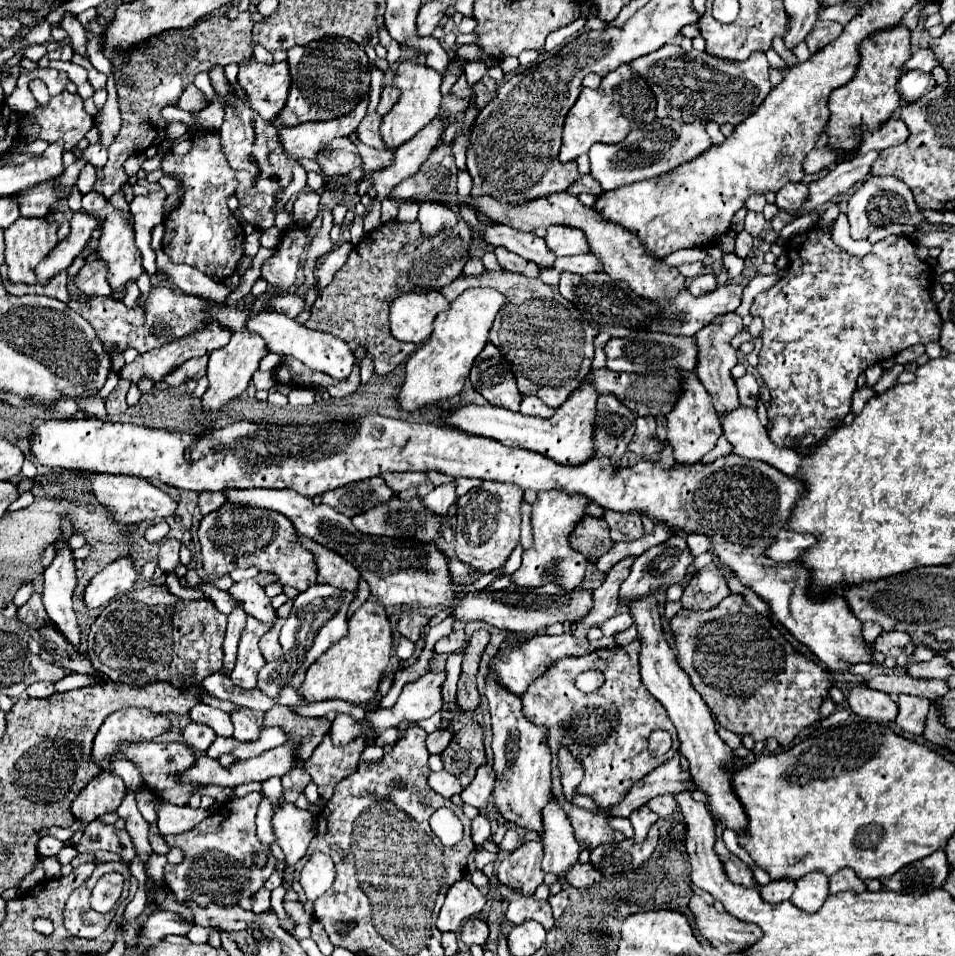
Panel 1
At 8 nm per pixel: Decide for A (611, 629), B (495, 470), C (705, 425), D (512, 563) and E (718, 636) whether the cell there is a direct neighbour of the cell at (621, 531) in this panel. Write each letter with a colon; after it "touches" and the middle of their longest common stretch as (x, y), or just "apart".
A: apart
B: touches (623, 512)
C: apart
D: apart
E: apart

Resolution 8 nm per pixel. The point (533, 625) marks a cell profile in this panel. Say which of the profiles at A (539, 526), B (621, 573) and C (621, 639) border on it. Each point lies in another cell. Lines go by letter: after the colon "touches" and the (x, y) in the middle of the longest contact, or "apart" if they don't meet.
A: touches (544, 584)
B: touches (589, 611)
C: apart

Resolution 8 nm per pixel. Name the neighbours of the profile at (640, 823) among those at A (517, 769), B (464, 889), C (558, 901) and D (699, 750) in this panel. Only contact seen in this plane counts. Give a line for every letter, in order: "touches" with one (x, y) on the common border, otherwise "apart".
A: apart
B: apart
C: apart
D: apart

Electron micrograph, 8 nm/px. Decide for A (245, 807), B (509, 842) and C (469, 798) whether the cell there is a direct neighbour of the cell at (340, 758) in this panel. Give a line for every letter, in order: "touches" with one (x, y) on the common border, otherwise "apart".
A: apart
B: apart
C: apart

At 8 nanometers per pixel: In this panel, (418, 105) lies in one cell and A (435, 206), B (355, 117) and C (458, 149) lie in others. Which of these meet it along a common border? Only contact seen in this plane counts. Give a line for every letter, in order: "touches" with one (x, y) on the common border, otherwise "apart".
A: apart
B: apart
C: apart

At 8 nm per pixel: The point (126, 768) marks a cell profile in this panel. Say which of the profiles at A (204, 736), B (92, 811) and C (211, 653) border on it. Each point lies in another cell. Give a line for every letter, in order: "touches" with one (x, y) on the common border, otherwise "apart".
A: apart
B: touches (118, 776)
C: apart

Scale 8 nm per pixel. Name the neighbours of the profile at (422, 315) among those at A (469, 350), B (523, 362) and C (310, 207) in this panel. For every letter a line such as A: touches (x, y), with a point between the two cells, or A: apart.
A: touches (432, 324)
B: touches (444, 296)
C: apart

